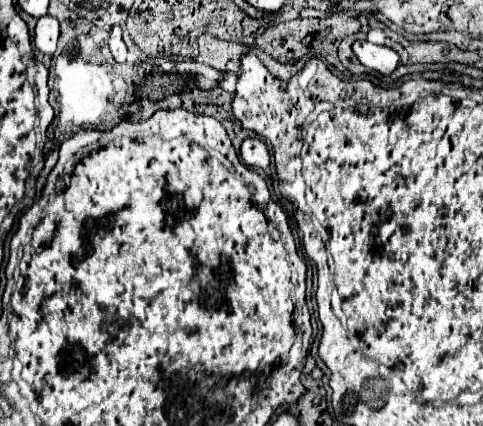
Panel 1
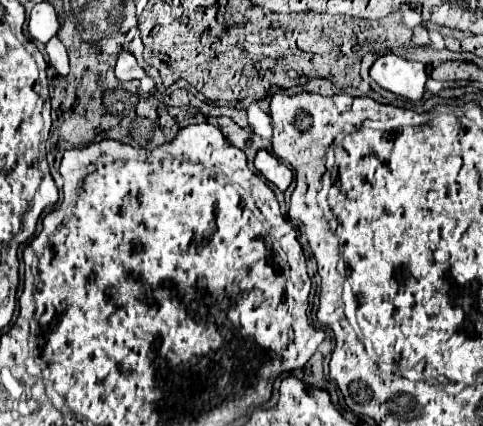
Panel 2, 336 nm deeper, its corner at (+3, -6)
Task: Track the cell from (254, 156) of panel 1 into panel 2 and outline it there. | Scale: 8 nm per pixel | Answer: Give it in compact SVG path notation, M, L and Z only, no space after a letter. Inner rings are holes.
M258 150L256 158L254 158L254 168L272 184L276 184L280 190L286 190L288 184L292 182L292 172L290 168L278 160L276 156L272 156L266 150Z

